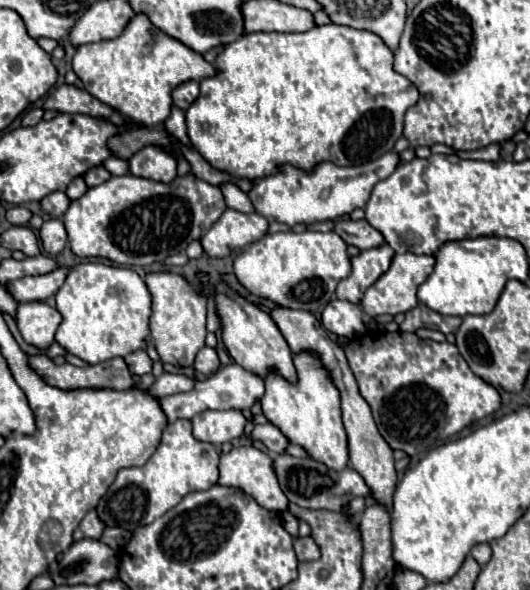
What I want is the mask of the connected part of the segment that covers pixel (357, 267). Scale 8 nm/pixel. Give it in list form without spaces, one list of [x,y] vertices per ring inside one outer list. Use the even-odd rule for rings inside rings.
[[[386,244],[372,250],[362,250],[360,256],[352,258],[352,274],[340,280],[336,288],[336,296],[340,300],[348,300],[360,304],[364,292],[388,270],[394,252]]]

